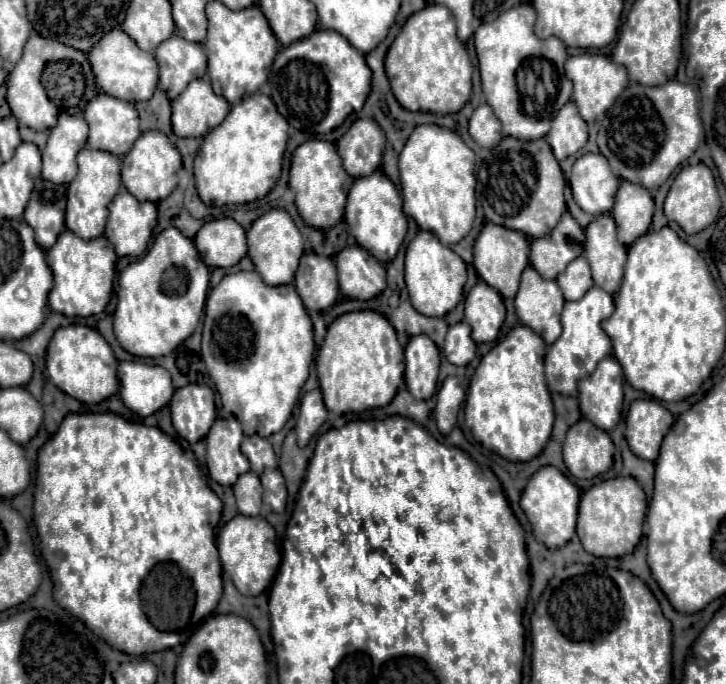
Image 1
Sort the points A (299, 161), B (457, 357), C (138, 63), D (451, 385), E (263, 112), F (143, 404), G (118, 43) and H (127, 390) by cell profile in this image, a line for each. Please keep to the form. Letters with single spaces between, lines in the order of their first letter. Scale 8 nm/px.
A
B
C G
D
E
F H

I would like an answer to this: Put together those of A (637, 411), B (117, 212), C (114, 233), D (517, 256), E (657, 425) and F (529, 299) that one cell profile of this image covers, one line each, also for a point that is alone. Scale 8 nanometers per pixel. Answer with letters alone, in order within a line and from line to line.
A E
B C
D
F

